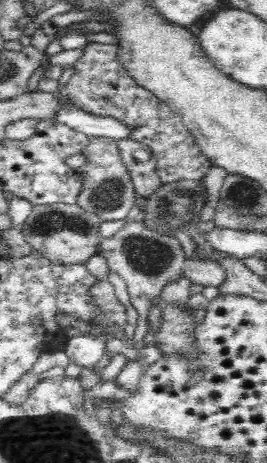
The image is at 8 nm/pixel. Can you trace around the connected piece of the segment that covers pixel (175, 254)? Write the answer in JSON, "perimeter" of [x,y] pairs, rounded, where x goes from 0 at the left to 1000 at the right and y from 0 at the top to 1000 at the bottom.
{"perimeter":[[[517,471],[472,482],[416,512],[386,514],[375,523],[375,553],[401,566],[416,587],[449,594],[472,609],[487,654],[521,676],[494,730],[524,747],[554,708],[554,667],[577,659],[577,646],[599,641],[629,611],[652,611],[682,598],[700,564],[697,546],[652,508],[569,497]]]}

